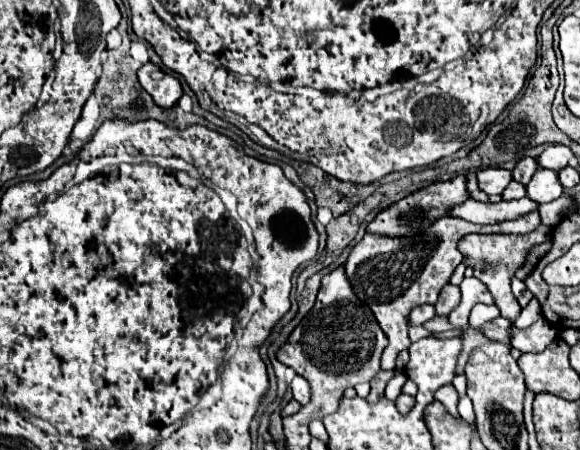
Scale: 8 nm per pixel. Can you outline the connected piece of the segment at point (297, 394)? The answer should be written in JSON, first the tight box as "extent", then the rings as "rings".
{"extent":[290,376,310,406],"rings":[[[294,376],[290,388],[292,388],[292,396],[294,396],[296,402],[300,402],[302,406],[308,404],[308,400],[310,400],[310,392],[308,392],[308,384],[306,384],[306,380],[302,380],[300,376]]]}

